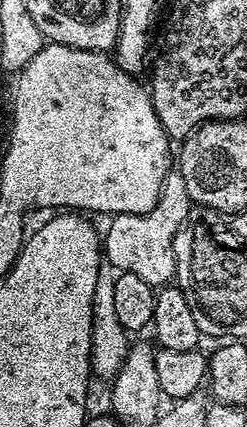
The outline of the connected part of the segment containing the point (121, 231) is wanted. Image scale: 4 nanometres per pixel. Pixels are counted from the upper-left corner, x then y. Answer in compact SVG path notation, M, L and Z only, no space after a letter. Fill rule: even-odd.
M169 173L165 177L165 181L161 185L161 191L156 199L156 204L151 209L140 215L116 215L110 221L107 227L107 235L102 240L101 247L105 252L105 259L115 266L116 272L128 271L129 273L137 273L137 277L141 277L141 281L145 281L153 288L160 288L170 284L175 279L175 254L173 253L173 237L177 237L177 233L181 229L181 225L185 221L185 217L190 213L193 204L189 193L185 189L185 177L181 177L178 173Z

